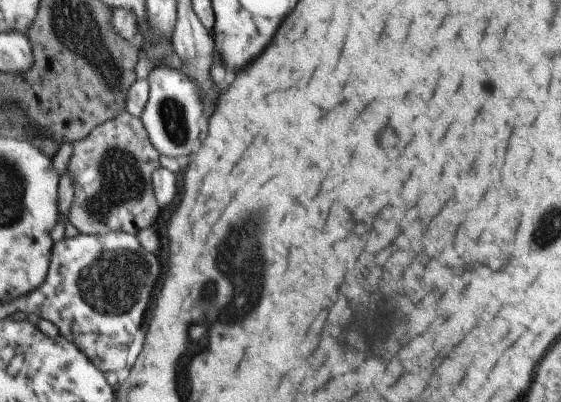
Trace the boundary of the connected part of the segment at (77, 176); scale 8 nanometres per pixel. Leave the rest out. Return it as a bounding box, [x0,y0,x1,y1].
[69,110,162,235]

